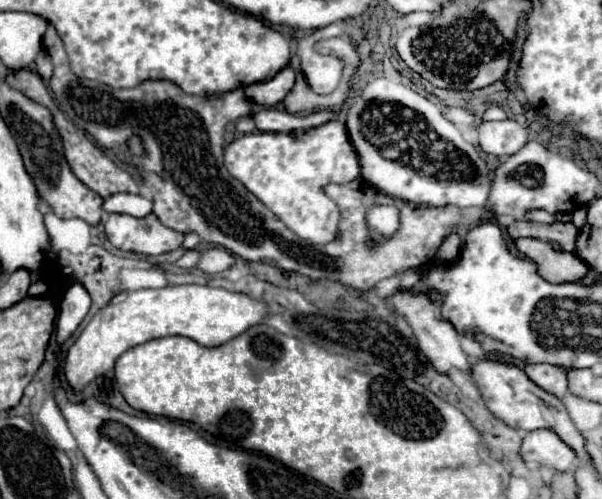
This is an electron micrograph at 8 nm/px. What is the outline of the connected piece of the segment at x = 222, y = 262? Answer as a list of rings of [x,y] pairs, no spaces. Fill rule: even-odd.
[[[209,248],[201,254],[201,260],[197,264],[199,270],[207,272],[207,274],[215,274],[215,272],[223,272],[227,268],[235,266],[235,256],[223,248]]]

